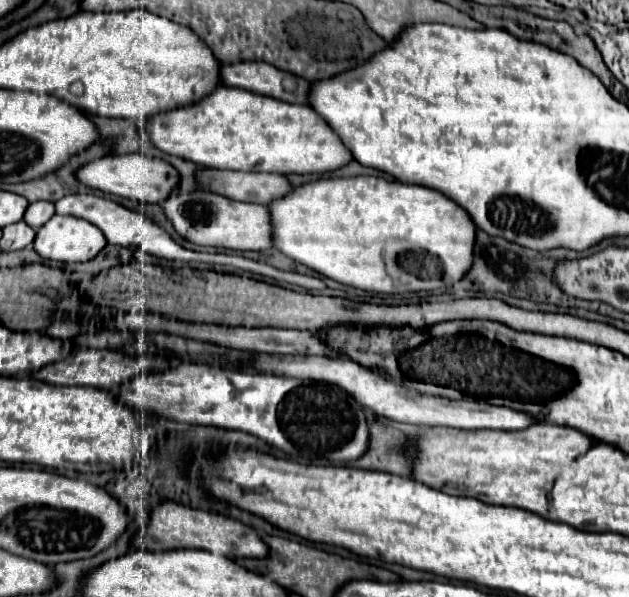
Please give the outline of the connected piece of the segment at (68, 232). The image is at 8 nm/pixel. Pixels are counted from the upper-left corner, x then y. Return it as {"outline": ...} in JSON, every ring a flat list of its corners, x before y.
{"outline":[[55,214,35,236,35,250,41,258,55,262,87,262,105,246,103,232,87,220]]}

